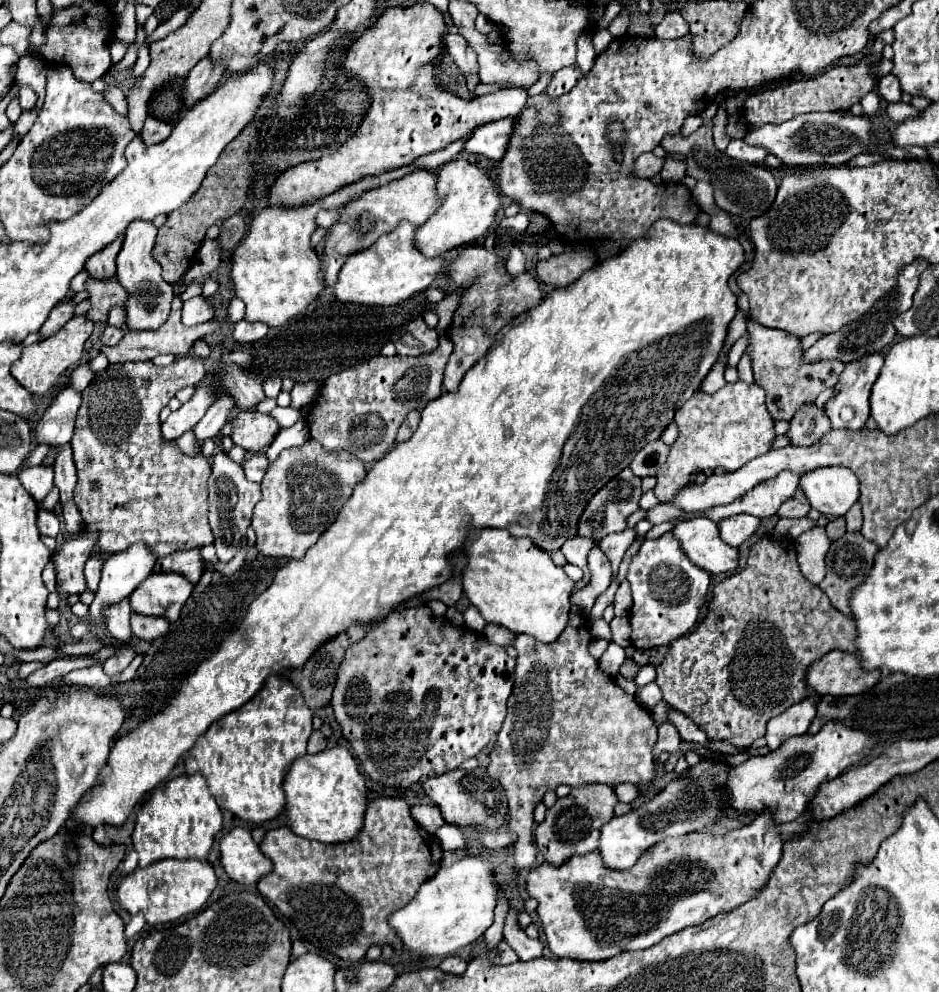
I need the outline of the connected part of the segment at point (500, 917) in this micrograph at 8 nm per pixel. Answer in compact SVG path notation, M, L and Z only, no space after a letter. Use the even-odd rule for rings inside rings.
M499 894L497 907L494 910L493 924L484 933L484 941L491 949L496 948L498 943L503 939L503 927L509 908L510 905L504 894Z

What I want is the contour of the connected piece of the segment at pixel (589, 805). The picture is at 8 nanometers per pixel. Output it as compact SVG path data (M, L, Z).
M579 786L573 788L569 796L559 798L553 808L547 810L547 816L535 828L535 844L543 854L545 862L553 866L565 864L575 854L589 854L599 848L601 826L607 824L615 814L617 796L609 786Z

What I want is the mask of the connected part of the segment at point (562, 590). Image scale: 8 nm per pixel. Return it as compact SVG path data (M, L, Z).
M485 528L485 530L475 530L467 540L467 568L463 572L463 590L465 596L471 600L471 604L481 612L481 616L489 624L503 626L511 630L513 634L529 634L537 638L539 642L555 642L561 632L567 626L569 620L569 608L571 608L571 592L575 582L565 574L563 568L555 566L551 556L531 544L529 538L513 538L507 530L497 530L497 528Z

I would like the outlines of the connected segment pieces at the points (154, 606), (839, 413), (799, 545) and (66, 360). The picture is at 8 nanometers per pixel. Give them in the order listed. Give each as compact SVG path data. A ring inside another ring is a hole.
M155 572L129 596L131 610L175 622L195 584L175 572Z
M869 354L861 360L849 362L847 368L841 372L839 382L833 388L833 396L825 404L825 414L831 420L831 428L849 428L861 430L869 418L869 394L871 386L875 384L879 370L883 366L883 354Z
M813 524L807 532L803 532L795 540L801 572L813 584L819 584L821 578L825 576L825 558L819 558L819 552L827 552L829 544L831 542L829 542L825 530L819 528L817 524Z
M73 316L57 334L53 334L51 338L45 338L33 346L23 348L21 358L11 366L11 374L13 378L25 386L31 394L35 396L45 396L47 392L51 392L53 388L57 388L61 374L65 374L69 368L73 368L81 356L83 356L83 346L87 342L87 338L93 332L93 322L87 316Z

